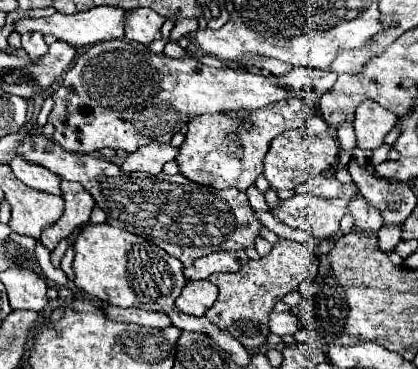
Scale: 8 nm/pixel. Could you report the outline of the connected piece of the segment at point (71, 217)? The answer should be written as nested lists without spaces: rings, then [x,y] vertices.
[[[61,181],[61,185],[63,185],[63,199],[65,199],[65,213],[53,227],[47,227],[39,237],[39,243],[45,245],[49,251],[53,251],[61,239],[69,237],[73,229],[85,225],[95,205],[93,197],[79,183]]]

